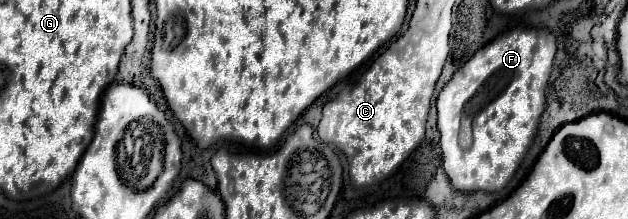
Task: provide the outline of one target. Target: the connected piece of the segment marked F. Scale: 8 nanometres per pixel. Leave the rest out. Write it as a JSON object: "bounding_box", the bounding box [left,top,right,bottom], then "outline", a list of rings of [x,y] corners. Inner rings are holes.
{"bounding_box":[437,30,557,192],"outline":[[[511,30],[501,36],[497,36],[493,42],[485,44],[481,50],[477,50],[455,74],[453,78],[443,86],[439,100],[437,100],[437,112],[439,112],[439,132],[441,132],[441,152],[443,152],[443,168],[453,184],[455,190],[461,192],[499,192],[507,186],[513,172],[519,168],[525,152],[529,150],[539,118],[545,110],[545,86],[553,68],[557,44],[549,30]],[[463,120],[471,120],[471,132],[473,142],[471,146],[461,144],[461,124]]]}

